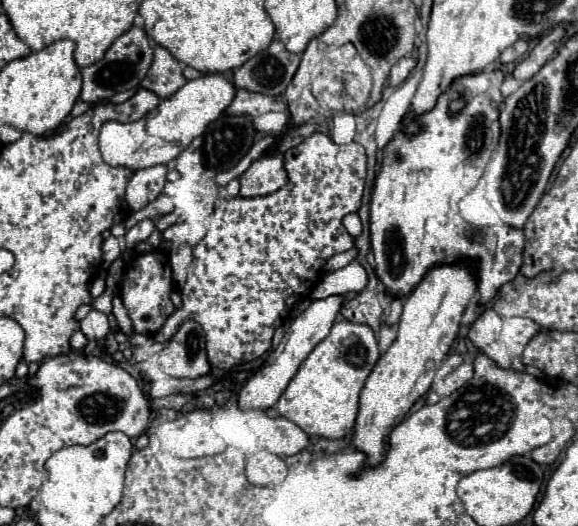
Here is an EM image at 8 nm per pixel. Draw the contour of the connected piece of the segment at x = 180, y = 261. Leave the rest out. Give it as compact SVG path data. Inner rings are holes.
M188 245L180 247L178 253L176 253L176 257L172 257L172 267L174 267L174 275L176 275L176 279L182 281L182 275L186 273L190 261L192 261L192 247L188 247Z

